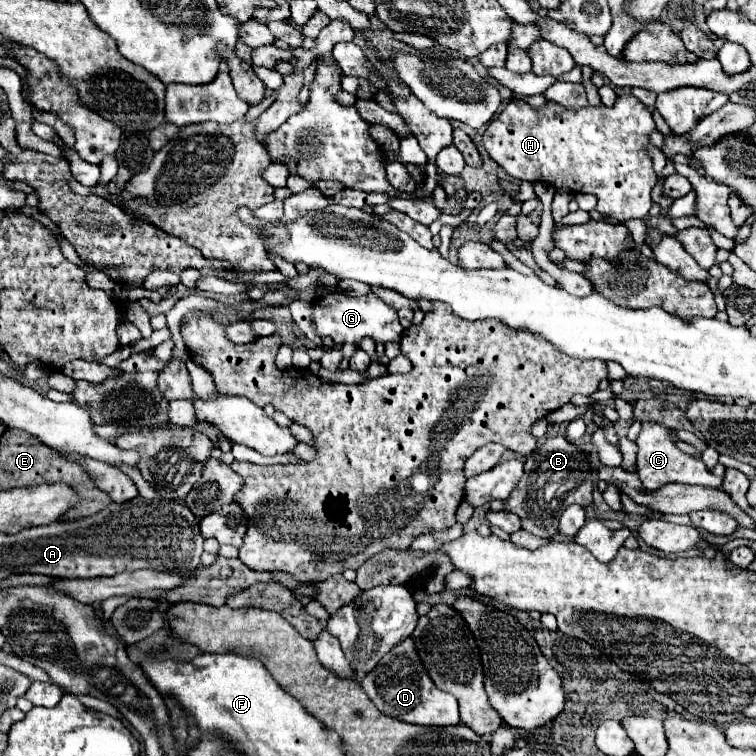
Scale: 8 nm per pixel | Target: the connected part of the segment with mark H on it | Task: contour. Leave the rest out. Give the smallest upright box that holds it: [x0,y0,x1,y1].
[482,95,658,221]

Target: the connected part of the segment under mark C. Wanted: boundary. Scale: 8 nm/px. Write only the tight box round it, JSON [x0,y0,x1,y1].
[636,423,723,489]

